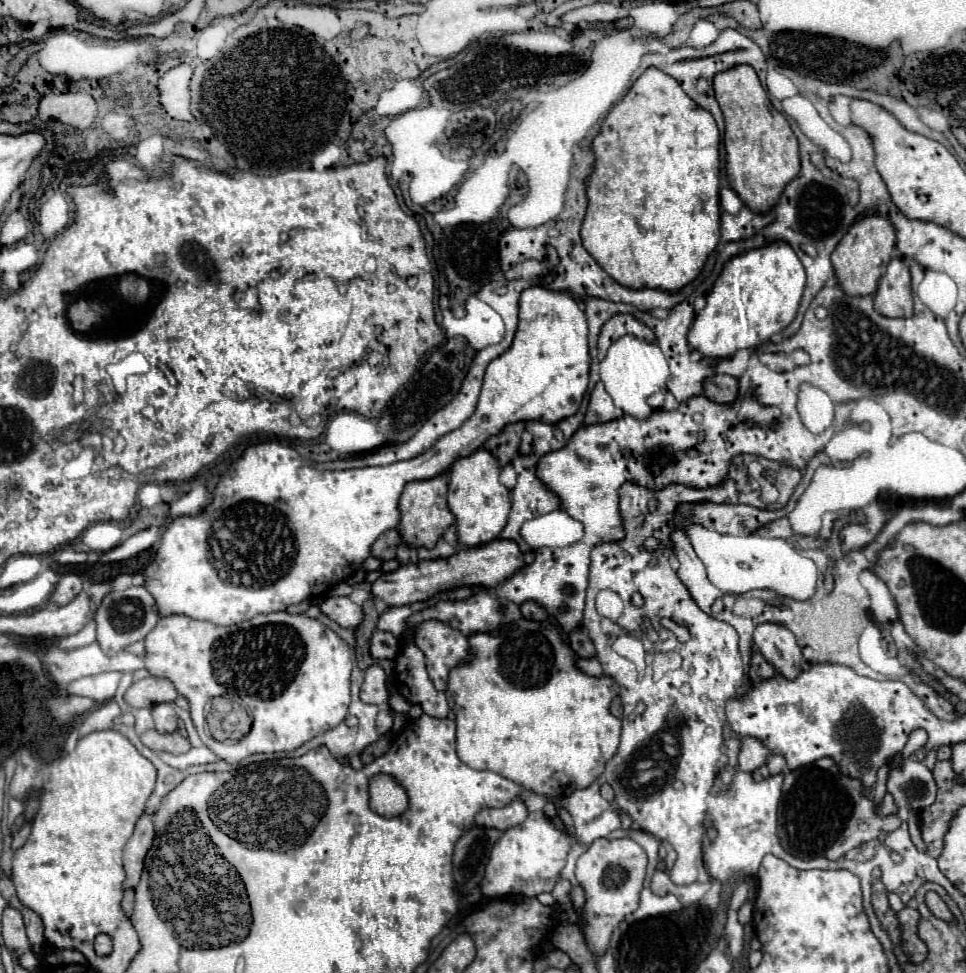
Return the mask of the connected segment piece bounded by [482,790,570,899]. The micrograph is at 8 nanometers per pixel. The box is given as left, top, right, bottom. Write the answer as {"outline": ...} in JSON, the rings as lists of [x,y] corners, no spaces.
{"outline":[[[528,791],[521,792],[521,799],[529,808],[530,815],[522,825],[508,829],[496,841],[490,852],[490,861],[486,865],[486,875],[482,883],[482,893],[490,899],[504,895],[526,895],[536,897],[540,893],[550,893],[560,877],[560,871],[566,865],[566,855],[570,851],[570,839],[564,831],[556,829],[542,813],[546,800]]]}

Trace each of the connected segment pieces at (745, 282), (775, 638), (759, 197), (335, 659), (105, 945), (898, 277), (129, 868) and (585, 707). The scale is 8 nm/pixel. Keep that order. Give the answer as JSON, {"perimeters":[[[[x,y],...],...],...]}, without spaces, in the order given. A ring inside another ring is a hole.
{"perimeters":[[[[772,243],[768,247],[754,249],[748,251],[746,255],[730,259],[724,271],[720,273],[718,281],[714,283],[710,295],[706,297],[704,309],[696,315],[692,323],[692,329],[688,333],[690,347],[696,349],[702,357],[710,359],[730,359],[740,349],[758,349],[760,345],[770,341],[774,333],[780,333],[794,321],[804,293],[804,285],[806,285],[804,267],[788,243]]],[[[762,623],[754,629],[754,645],[778,675],[796,679],[802,673],[804,657],[790,629],[774,623]]],[[[732,67],[714,77],[714,95],[724,113],[726,171],[730,187],[754,213],[768,213],[782,197],[784,187],[800,173],[798,141],[786,117],[772,107],[752,67]]],[[[280,611],[280,613],[268,613],[268,615],[256,615],[254,619],[250,621],[242,621],[238,625],[230,625],[230,627],[216,627],[208,621],[196,621],[196,619],[190,619],[186,615],[168,615],[168,617],[162,617],[156,627],[146,635],[144,639],[144,645],[146,645],[146,669],[150,675],[154,677],[164,677],[164,679],[170,679],[176,687],[176,691],[180,695],[184,695],[188,701],[190,701],[190,715],[192,715],[192,721],[196,725],[196,731],[200,735],[200,739],[224,761],[228,763],[238,763],[242,761],[244,757],[248,755],[254,755],[254,753],[274,753],[274,751],[294,751],[298,749],[302,743],[310,741],[312,737],[328,731],[330,727],[336,727],[338,723],[342,723],[342,719],[346,717],[346,711],[348,711],[348,705],[350,705],[350,673],[352,673],[352,659],[350,659],[350,649],[348,645],[330,629],[326,629],[318,619],[310,619],[310,617],[304,617],[304,615],[292,615],[292,613],[286,613],[286,611]],[[214,697],[226,697],[226,699],[232,699],[236,703],[240,703],[242,707],[246,707],[252,715],[252,729],[246,737],[242,737],[240,741],[234,741],[234,743],[220,743],[216,741],[208,727],[206,727],[206,711],[208,711],[208,705],[212,703]]],[[[100,933],[100,935],[96,937],[96,953],[108,955],[110,951],[112,951],[112,939],[110,939],[110,935]]],[[[892,259],[874,293],[874,307],[886,317],[912,317],[910,271],[904,259]]],[[[144,813],[136,823],[130,841],[124,847],[124,871],[126,871],[126,879],[122,883],[124,889],[136,889],[144,867],[144,857],[152,845],[152,839],[154,839],[154,823],[152,817]]],[[[520,619],[516,623],[506,623],[500,627],[500,631],[494,633],[476,633],[468,637],[472,651],[474,651],[474,659],[470,663],[466,663],[466,667],[456,667],[450,673],[448,679],[448,689],[446,689],[446,697],[448,703],[452,707],[452,711],[456,713],[456,749],[458,749],[458,757],[472,769],[488,769],[494,771],[518,785],[522,785],[528,791],[540,793],[544,797],[556,799],[558,795],[570,795],[570,791],[588,787],[590,783],[594,783],[594,779],[598,779],[598,775],[602,775],[602,767],[606,767],[606,763],[614,757],[614,751],[618,749],[620,743],[620,727],[622,721],[616,719],[610,713],[610,701],[616,697],[618,693],[618,685],[610,679],[610,677],[588,677],[582,671],[578,671],[576,667],[576,655],[572,653],[572,649],[568,645],[562,643],[558,629],[550,623],[538,623],[538,621],[530,621],[530,619]]]]}

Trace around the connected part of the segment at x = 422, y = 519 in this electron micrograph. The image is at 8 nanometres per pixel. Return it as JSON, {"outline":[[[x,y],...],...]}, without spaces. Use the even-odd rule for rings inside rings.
{"outline":[[[438,475],[434,479],[426,481],[412,481],[404,487],[402,497],[398,501],[398,511],[400,511],[400,523],[398,523],[398,533],[400,541],[408,547],[426,547],[432,549],[436,541],[442,537],[442,533],[454,523],[454,515],[446,507],[446,491],[448,491],[448,479],[444,475]]]}

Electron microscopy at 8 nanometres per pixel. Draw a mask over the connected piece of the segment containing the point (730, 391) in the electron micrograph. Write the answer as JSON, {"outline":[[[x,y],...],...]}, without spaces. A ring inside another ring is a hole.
{"outline":[[[716,375],[712,379],[706,379],[704,395],[714,403],[730,405],[738,399],[738,379],[730,375]]]}

